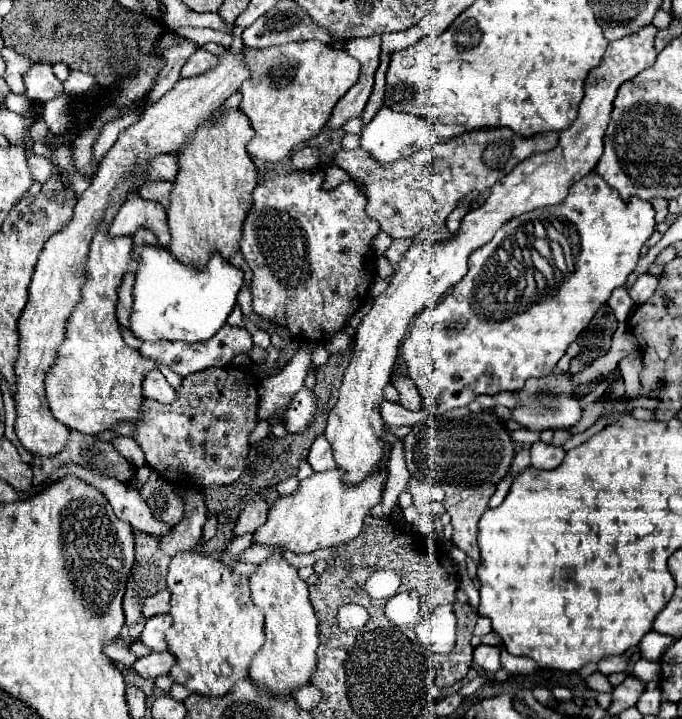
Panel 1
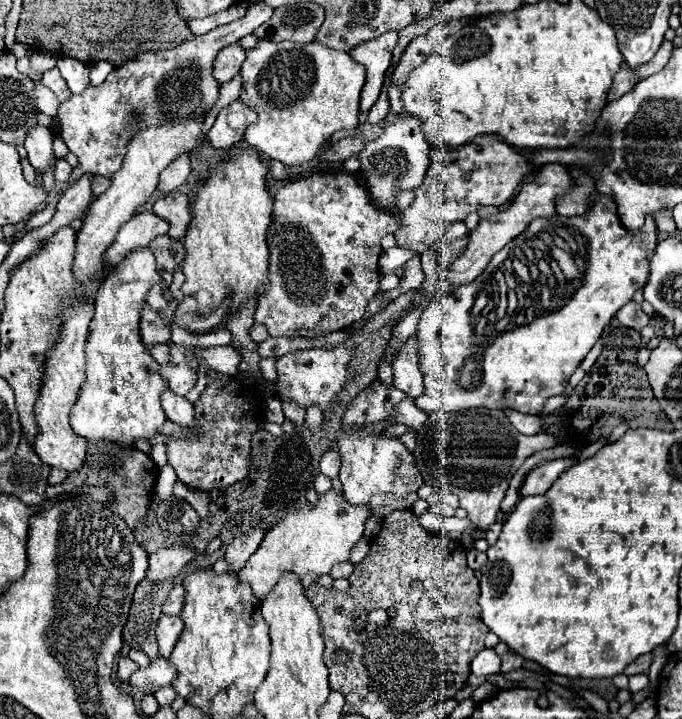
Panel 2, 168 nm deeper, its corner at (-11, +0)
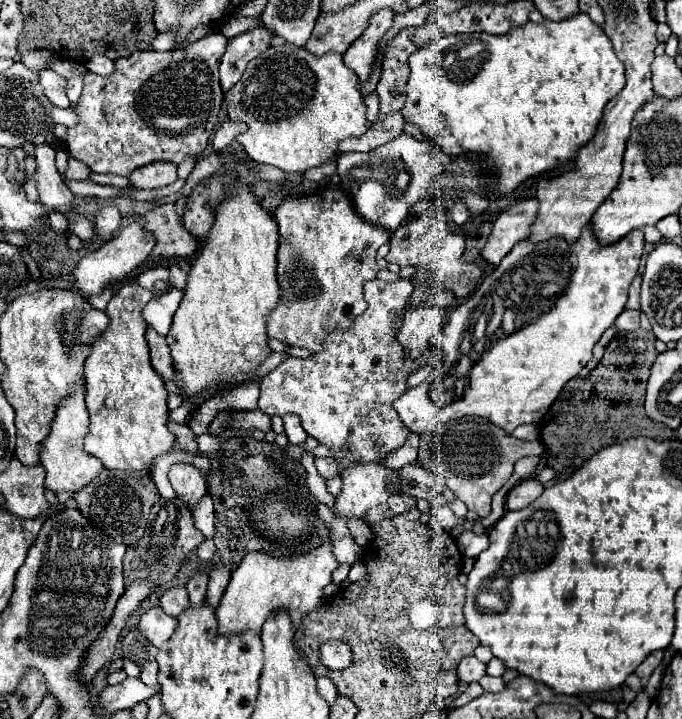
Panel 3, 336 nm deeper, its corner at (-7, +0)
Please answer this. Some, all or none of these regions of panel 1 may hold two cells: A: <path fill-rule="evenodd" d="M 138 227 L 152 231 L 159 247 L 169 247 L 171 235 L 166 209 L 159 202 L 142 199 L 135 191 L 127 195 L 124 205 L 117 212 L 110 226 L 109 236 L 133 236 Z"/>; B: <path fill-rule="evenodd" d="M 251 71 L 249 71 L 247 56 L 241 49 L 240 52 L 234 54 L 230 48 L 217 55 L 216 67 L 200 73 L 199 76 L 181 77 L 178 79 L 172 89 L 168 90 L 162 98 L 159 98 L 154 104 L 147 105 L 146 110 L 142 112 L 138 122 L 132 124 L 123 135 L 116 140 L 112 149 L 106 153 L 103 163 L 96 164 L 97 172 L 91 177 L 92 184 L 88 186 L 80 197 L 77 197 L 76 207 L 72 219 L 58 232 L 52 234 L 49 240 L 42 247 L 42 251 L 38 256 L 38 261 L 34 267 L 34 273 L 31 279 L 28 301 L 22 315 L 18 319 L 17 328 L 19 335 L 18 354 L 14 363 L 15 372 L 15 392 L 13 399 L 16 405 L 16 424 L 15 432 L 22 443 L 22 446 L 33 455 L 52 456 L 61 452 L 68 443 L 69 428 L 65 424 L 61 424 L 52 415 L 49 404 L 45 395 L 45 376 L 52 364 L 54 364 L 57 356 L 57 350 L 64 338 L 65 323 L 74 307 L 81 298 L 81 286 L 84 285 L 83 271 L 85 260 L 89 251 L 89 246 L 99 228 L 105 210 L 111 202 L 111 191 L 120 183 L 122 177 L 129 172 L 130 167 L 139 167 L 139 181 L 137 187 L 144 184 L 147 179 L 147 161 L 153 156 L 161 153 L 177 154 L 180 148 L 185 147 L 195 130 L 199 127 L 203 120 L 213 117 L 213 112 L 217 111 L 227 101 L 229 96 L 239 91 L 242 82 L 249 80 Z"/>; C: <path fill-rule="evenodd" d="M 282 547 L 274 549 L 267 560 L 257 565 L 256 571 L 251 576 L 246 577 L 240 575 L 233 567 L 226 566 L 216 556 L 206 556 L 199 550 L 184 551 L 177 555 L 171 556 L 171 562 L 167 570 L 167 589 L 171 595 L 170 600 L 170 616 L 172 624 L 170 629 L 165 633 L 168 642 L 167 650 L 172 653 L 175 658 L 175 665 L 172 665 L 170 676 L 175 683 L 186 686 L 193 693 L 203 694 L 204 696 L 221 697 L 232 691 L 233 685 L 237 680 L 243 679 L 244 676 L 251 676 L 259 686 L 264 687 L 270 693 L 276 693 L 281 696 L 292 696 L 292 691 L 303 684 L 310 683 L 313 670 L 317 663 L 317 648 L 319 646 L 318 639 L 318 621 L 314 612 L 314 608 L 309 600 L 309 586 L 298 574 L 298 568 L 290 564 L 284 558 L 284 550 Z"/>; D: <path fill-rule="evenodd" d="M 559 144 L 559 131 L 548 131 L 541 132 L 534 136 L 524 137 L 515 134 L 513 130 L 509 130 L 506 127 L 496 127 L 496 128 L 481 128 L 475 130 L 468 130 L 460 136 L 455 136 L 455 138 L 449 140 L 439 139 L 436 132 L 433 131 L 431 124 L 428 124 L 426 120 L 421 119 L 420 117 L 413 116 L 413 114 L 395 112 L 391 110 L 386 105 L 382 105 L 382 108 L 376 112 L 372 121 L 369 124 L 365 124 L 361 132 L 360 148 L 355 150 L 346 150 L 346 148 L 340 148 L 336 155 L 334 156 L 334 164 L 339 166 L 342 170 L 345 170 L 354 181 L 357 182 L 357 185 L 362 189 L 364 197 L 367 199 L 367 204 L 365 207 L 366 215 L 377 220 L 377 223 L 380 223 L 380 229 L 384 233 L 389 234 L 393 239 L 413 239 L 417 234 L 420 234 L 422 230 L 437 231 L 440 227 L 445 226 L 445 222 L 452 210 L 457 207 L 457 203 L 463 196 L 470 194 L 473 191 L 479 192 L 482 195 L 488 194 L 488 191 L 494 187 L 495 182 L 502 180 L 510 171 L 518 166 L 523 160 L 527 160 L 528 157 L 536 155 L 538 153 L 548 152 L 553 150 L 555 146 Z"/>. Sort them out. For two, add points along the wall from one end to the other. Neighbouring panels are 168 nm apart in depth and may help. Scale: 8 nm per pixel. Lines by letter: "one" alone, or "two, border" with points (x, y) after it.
A: one
B: one
C: two, border (249, 577), (251, 599), (264, 616), (261, 628), (264, 641), (250, 659), (249, 674)
D: two, border (439, 139), (406, 158), (390, 162), (378, 161), (361, 147)

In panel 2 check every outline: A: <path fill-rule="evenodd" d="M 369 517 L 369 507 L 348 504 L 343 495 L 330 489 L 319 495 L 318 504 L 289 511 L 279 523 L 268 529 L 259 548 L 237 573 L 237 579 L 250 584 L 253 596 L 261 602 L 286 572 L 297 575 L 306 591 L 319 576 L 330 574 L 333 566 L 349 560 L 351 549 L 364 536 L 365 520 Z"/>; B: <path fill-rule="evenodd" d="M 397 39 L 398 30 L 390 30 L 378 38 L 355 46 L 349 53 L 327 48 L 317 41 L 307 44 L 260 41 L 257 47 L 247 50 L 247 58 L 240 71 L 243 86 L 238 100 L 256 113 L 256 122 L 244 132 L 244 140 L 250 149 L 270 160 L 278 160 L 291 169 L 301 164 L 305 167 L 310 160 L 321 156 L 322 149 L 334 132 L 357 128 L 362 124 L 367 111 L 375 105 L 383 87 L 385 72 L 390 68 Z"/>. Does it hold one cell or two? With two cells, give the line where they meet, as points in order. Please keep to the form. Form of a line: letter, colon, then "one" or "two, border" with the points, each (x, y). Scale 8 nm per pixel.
A: one
B: two, border (348, 55), (365, 70), (365, 83), (359, 95), (359, 110), (363, 117)

